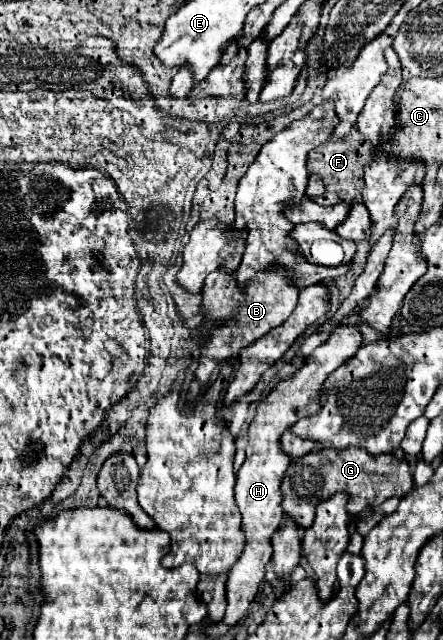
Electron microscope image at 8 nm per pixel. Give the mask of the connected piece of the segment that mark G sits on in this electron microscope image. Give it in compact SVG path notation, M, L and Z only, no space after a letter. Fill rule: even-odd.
M323 448L319 452L309 452L297 460L291 462L285 478L283 478L283 510L303 528L309 528L313 524L313 516L315 516L315 508L321 500L325 500L327 496L335 494L335 492L349 492L349 504L347 510L355 516L359 512L363 512L367 506L381 506L385 500L397 496L403 498L407 492L413 490L413 476L409 470L409 462L407 460L399 460L393 454L381 454L379 460L371 458L371 454L367 450L361 448L343 448L343 450L335 450L335 448ZM387 458L391 458L393 462L393 470L389 472L389 462Z

